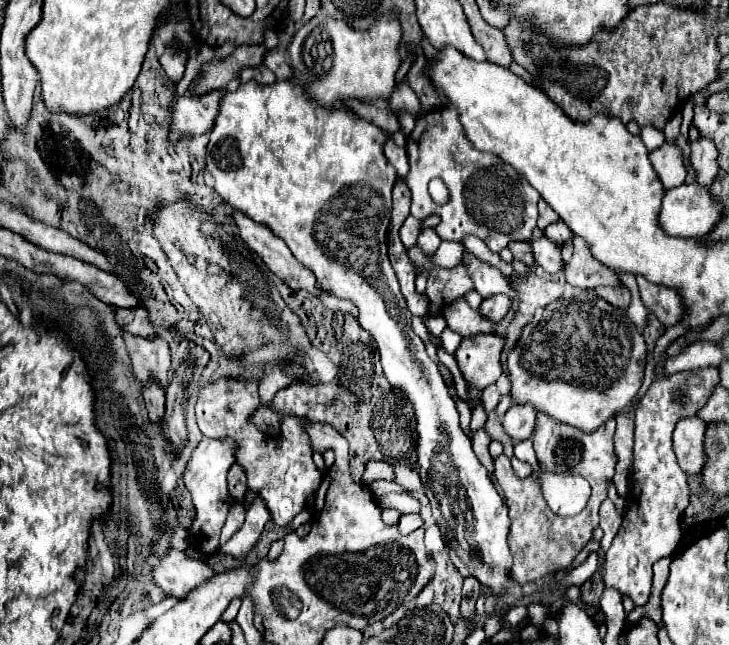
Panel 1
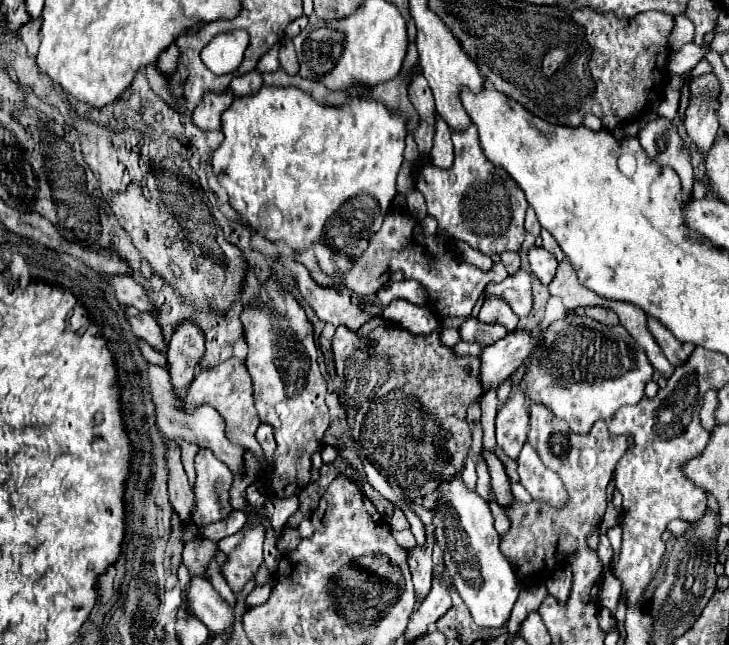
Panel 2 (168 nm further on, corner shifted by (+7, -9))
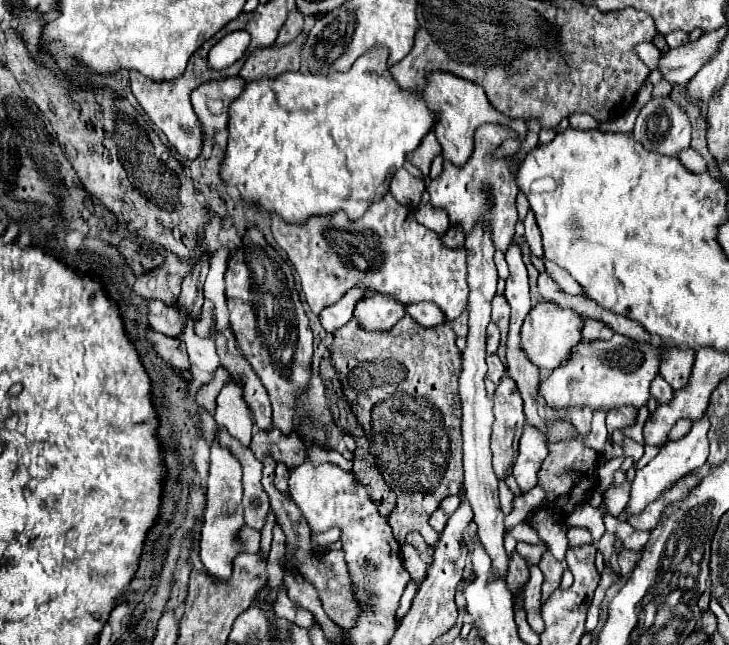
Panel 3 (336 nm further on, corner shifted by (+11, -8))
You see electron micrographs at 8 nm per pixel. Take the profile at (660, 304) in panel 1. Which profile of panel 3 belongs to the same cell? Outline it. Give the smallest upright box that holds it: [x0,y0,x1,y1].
[660,345,694,391]

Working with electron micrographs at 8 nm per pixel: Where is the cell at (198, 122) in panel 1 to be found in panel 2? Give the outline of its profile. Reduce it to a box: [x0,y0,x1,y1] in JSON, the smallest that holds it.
[192,90,234,132]

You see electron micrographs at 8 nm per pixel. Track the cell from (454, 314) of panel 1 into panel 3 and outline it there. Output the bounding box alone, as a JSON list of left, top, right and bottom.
[488,323,500,353]

